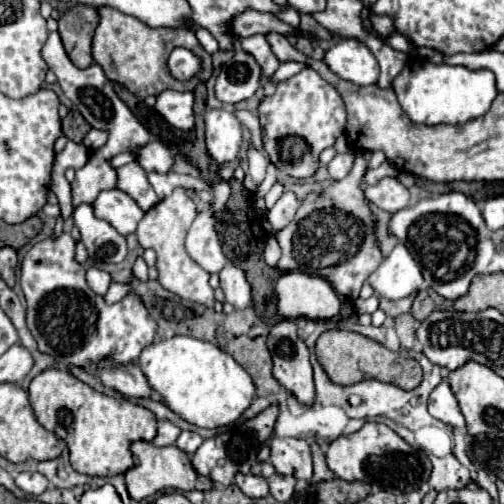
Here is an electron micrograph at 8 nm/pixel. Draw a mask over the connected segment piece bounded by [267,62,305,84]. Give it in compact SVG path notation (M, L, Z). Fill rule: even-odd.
M285 62L285 64L281 64L279 66L279 70L273 74L273 76L269 76L267 80L269 82L273 82L273 84L279 84L279 82L283 82L283 80L287 80L287 78L291 78L291 76L295 76L301 68L303 68L305 64L297 64L297 62Z

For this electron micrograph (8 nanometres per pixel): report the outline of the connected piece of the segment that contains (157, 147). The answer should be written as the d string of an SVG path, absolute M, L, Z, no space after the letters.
M149 142L143 148L135 150L139 154L139 164L147 170L147 172L159 172L159 174L167 174L173 170L173 154L171 150L161 144L161 142Z

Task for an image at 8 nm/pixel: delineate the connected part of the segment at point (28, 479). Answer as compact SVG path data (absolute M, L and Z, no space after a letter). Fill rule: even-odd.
M21 472L21 474L15 478L15 484L17 484L23 492L33 494L33 496L43 494L45 488L47 488L47 480L45 480L45 476L41 476L39 472Z

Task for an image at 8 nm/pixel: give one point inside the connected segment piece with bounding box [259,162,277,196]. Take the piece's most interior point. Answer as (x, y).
(271, 170)

